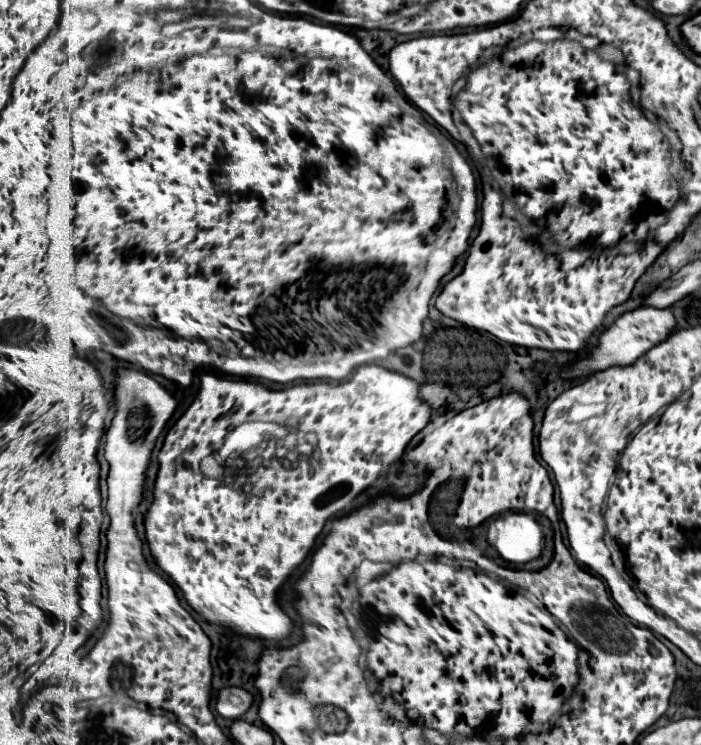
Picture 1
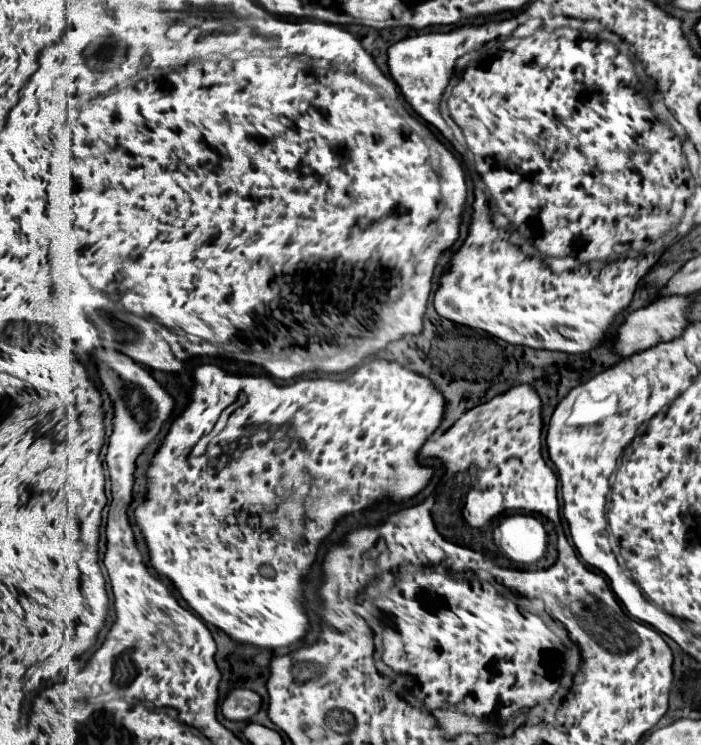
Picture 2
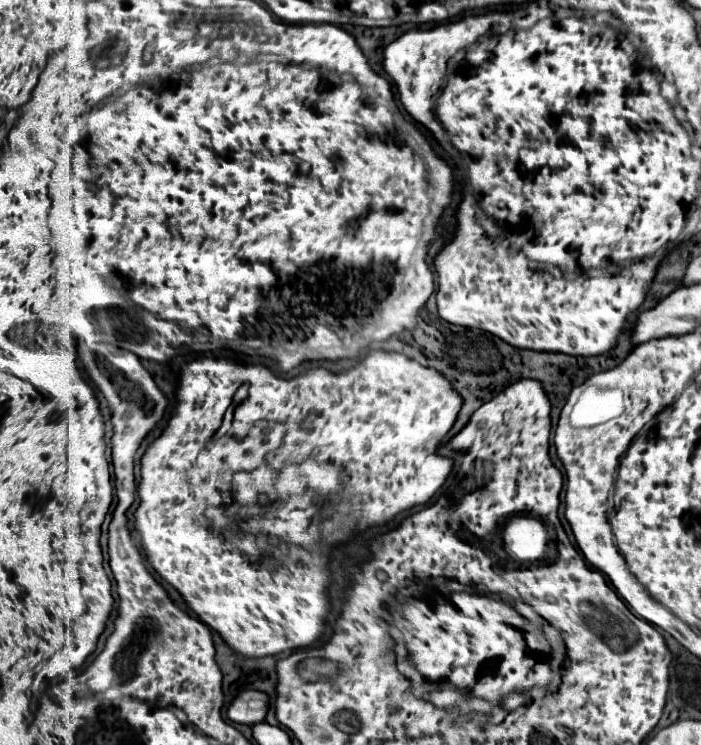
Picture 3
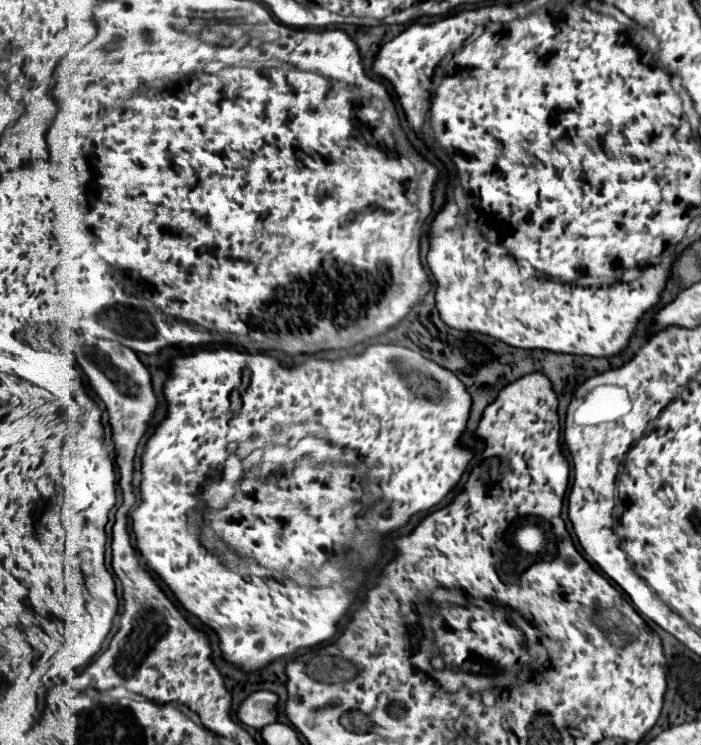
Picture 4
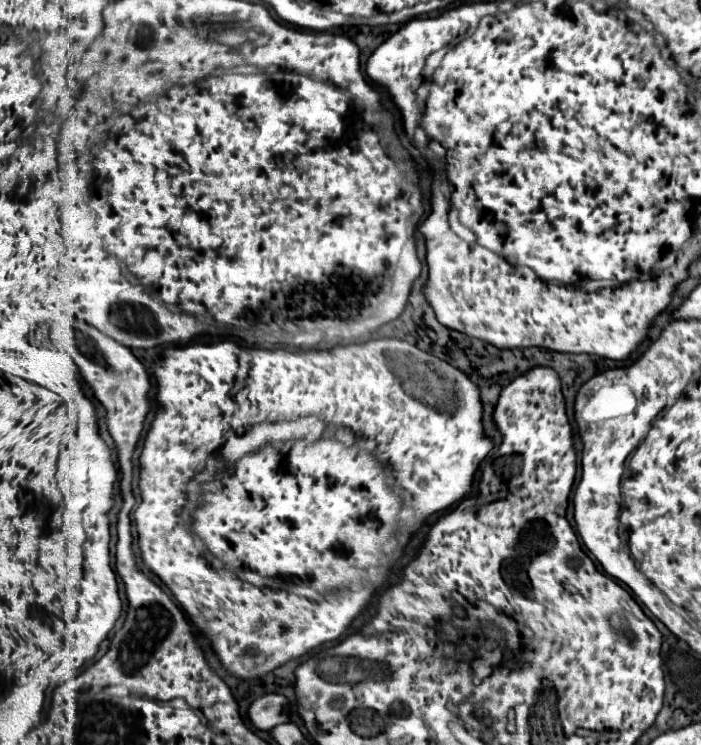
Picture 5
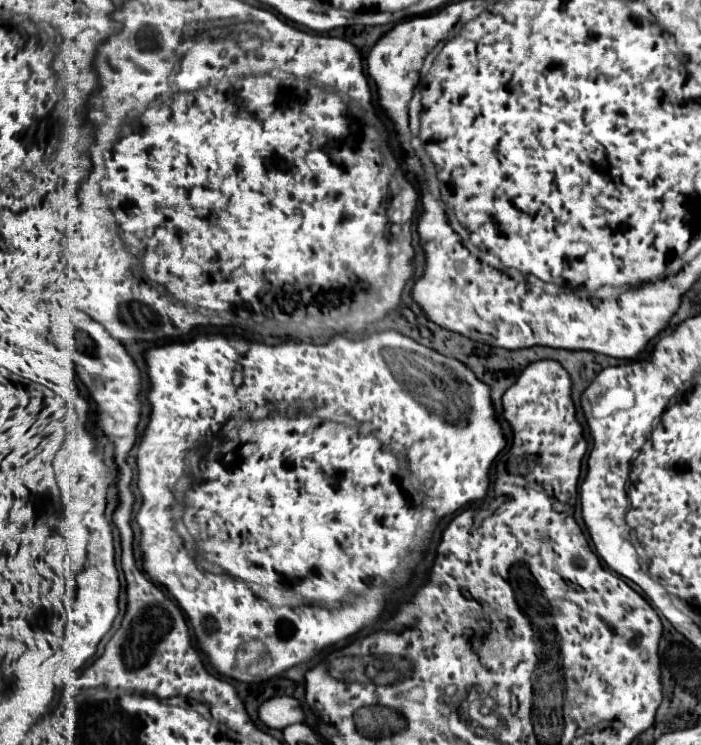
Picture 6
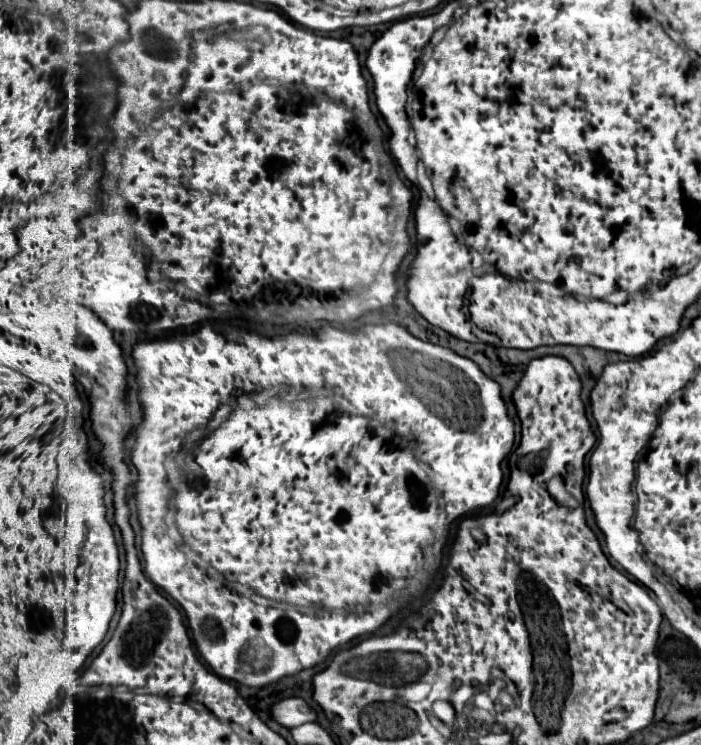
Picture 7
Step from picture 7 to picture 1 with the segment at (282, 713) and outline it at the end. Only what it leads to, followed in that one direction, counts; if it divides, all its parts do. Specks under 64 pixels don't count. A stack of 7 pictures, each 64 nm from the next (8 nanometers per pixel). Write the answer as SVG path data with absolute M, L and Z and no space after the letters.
M226 686L218 692L216 698L216 712L224 718L236 720L252 706L252 696L236 686Z

